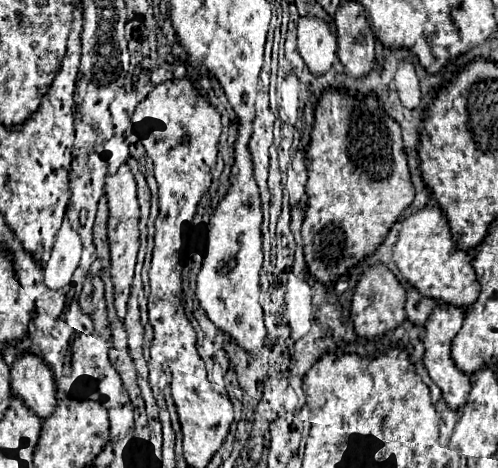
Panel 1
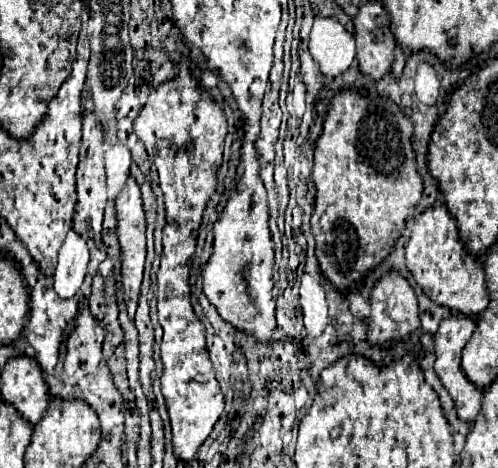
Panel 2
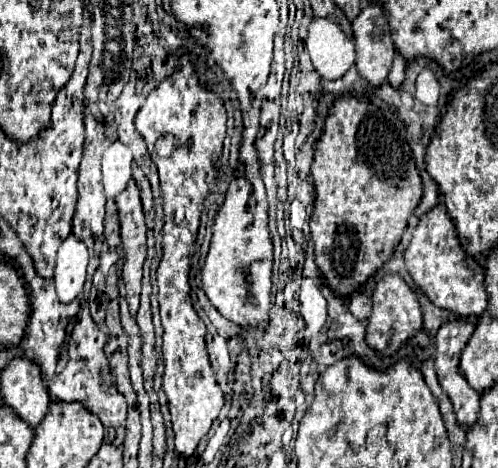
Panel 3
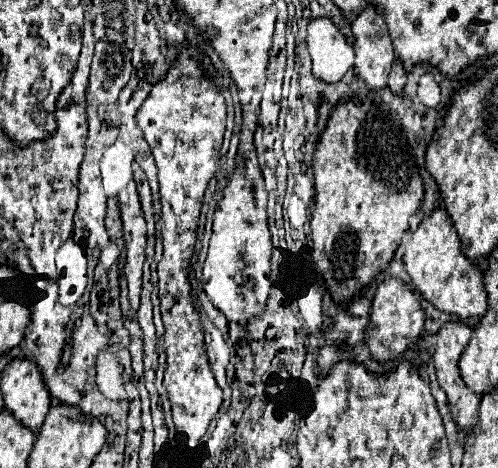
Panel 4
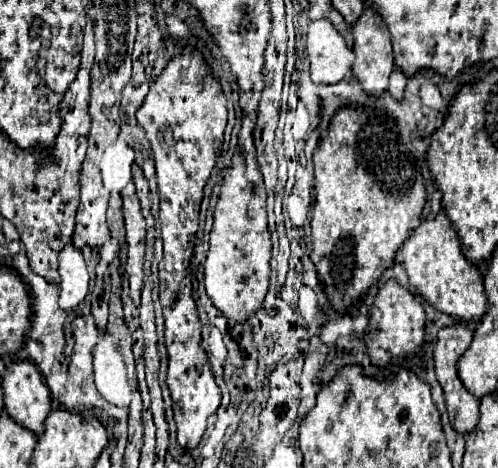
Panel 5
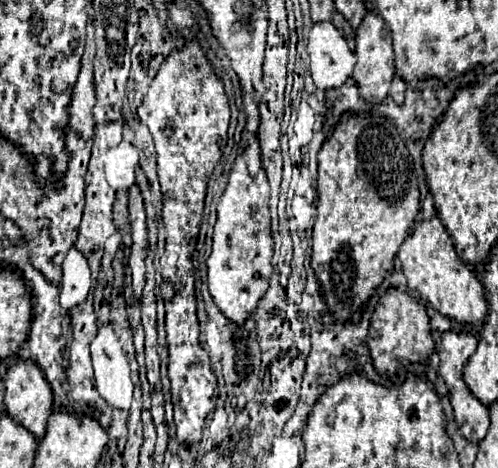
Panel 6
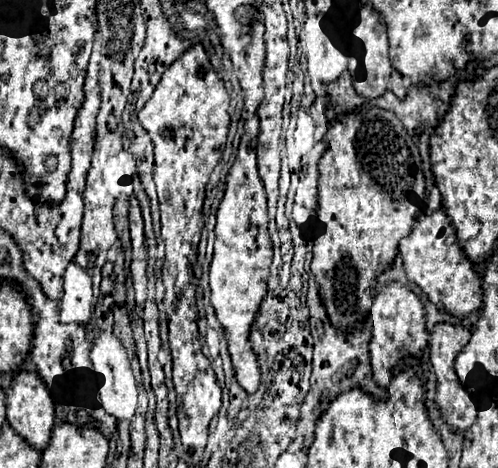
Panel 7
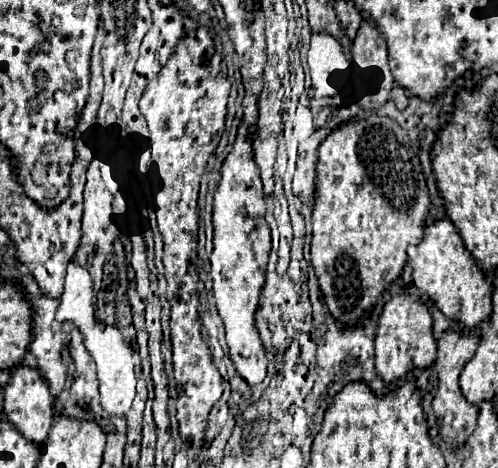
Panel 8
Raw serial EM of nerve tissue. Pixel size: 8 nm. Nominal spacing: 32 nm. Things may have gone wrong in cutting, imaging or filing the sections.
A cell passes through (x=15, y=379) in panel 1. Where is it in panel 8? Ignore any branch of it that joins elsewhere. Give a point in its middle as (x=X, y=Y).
(x=29, y=404)

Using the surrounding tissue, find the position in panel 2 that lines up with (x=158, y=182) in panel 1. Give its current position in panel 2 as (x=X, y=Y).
(x=164, y=193)

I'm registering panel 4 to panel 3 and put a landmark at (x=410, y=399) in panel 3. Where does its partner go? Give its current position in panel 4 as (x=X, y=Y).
(x=410, y=399)

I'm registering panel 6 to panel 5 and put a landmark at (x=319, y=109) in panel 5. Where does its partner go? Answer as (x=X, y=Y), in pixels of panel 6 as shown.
(x=322, y=109)

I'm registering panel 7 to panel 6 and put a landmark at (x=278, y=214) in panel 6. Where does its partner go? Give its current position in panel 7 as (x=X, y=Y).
(x=276, y=221)

